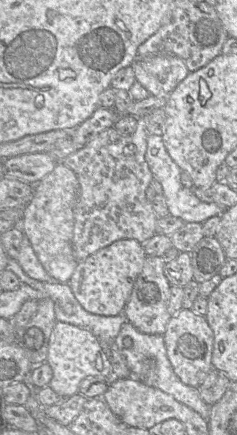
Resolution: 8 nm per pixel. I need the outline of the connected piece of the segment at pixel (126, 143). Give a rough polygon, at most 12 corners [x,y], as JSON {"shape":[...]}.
{"shape":[[146,117],[110,127],[63,160],[80,186],[78,262],[115,241],[144,244]]}

